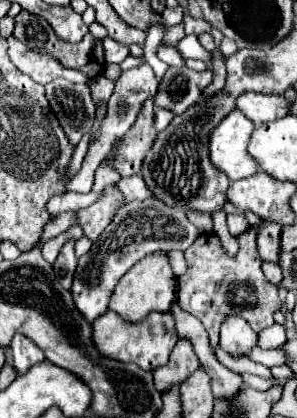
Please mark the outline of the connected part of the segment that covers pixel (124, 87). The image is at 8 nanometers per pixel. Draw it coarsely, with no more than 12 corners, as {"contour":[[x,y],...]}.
{"contour":[[147,63],[123,71],[107,115],[67,191],[89,193],[95,169],[157,93]]}

